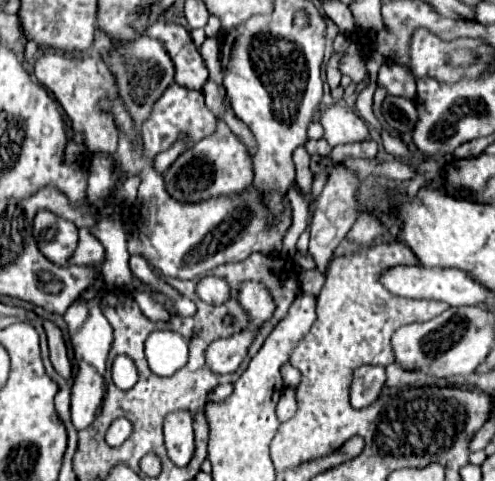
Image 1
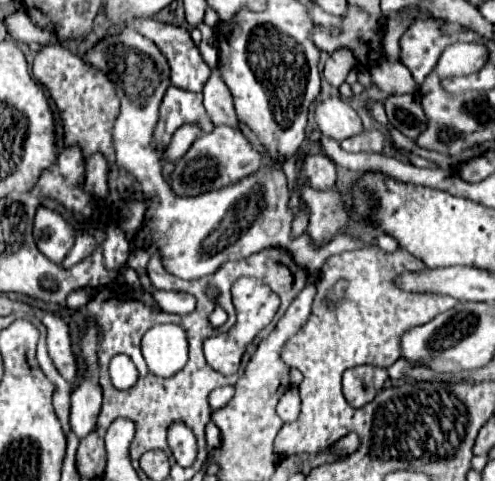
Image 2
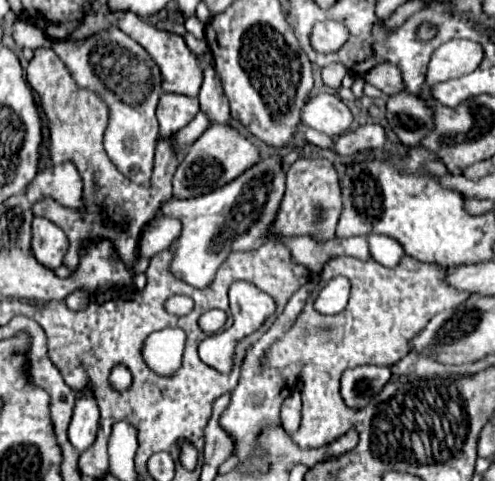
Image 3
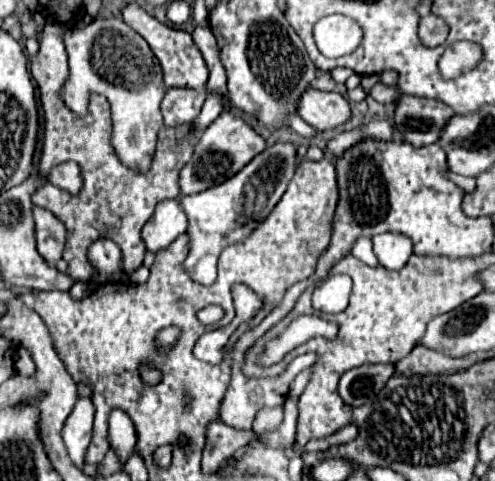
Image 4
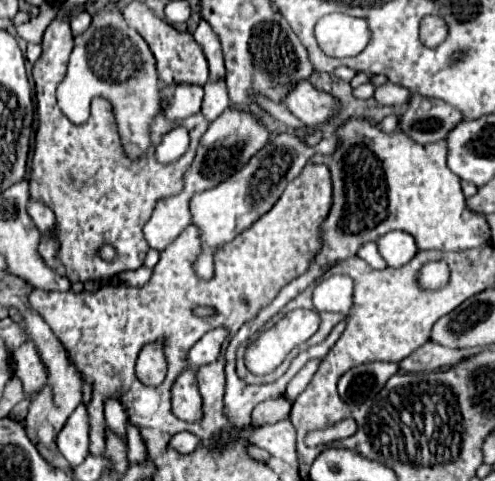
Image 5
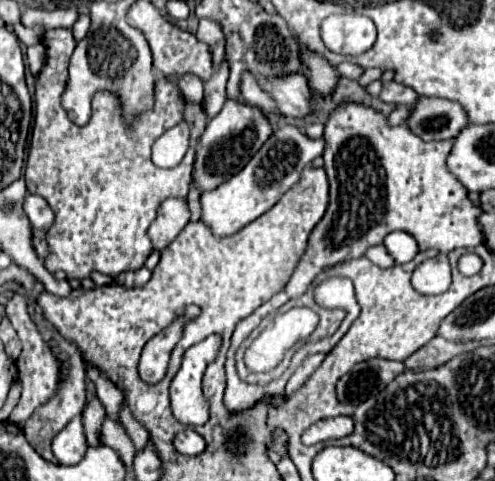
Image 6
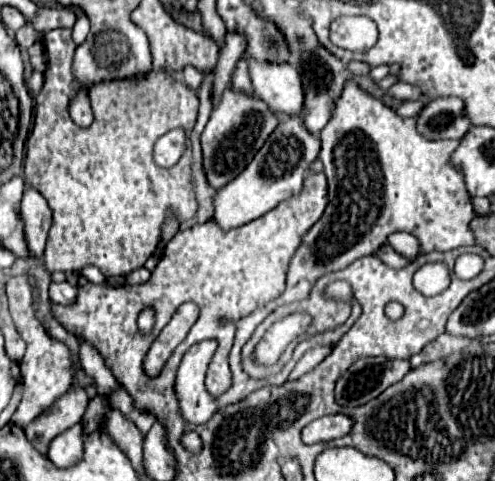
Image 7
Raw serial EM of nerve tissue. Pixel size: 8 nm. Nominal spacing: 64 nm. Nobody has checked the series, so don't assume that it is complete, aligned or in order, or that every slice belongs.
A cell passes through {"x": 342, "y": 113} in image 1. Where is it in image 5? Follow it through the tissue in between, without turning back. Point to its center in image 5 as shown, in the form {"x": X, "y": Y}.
{"x": 313, "y": 107}

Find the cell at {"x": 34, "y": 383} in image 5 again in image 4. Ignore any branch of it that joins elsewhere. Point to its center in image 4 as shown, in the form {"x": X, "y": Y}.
{"x": 25, "y": 366}

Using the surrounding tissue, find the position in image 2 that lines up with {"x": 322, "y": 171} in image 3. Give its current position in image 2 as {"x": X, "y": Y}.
{"x": 325, "y": 169}

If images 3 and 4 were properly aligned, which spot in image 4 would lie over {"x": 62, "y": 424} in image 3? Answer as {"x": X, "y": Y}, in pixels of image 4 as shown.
{"x": 61, "y": 417}

